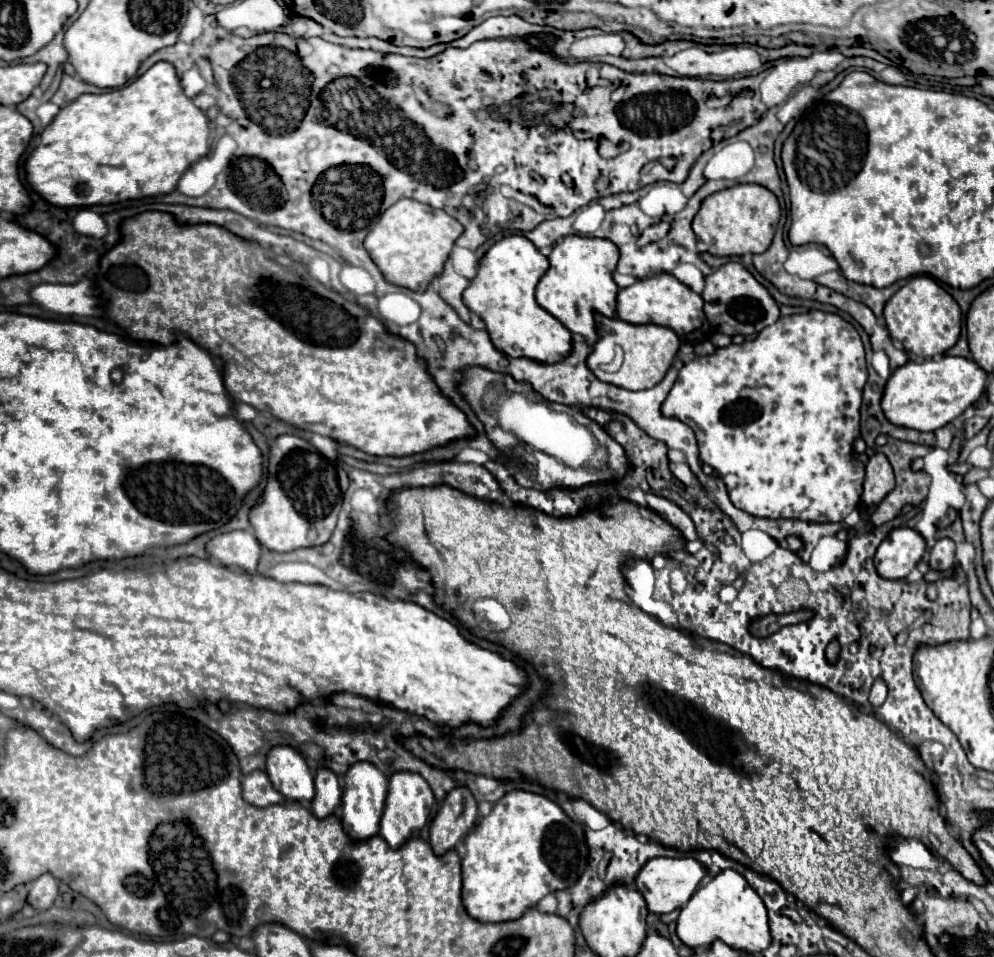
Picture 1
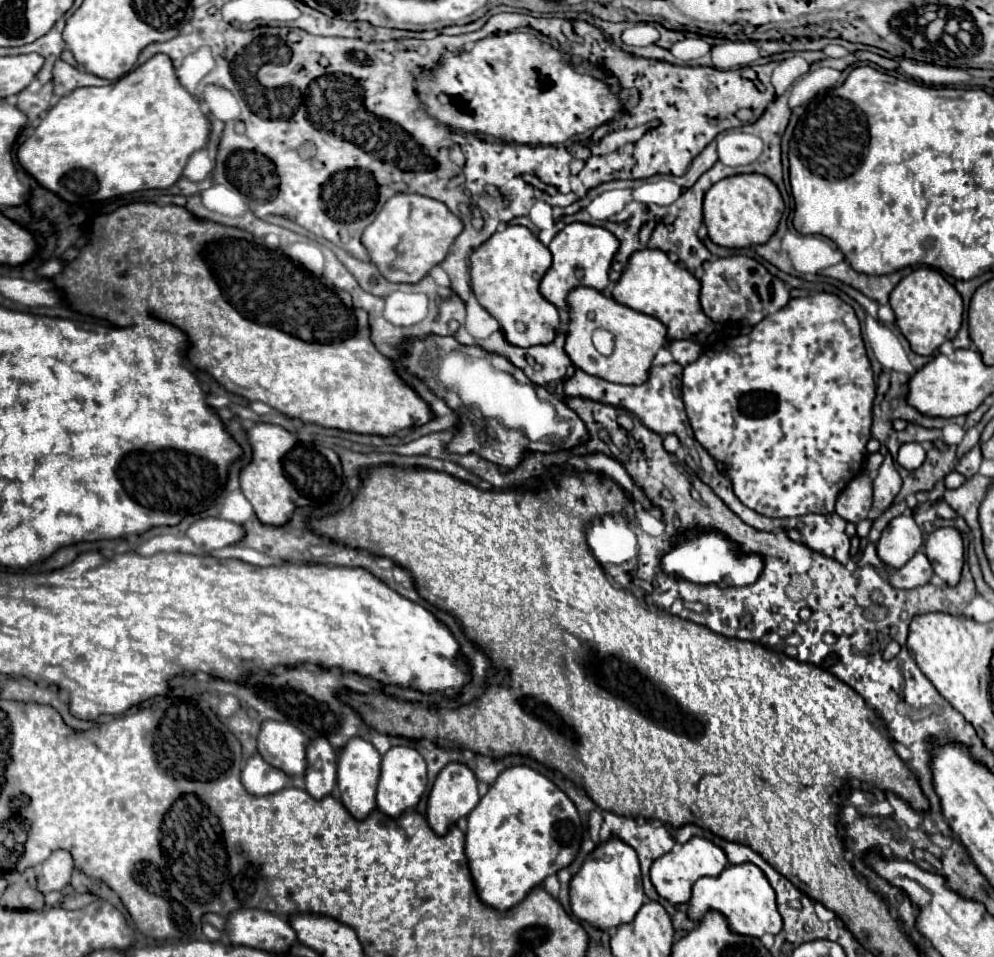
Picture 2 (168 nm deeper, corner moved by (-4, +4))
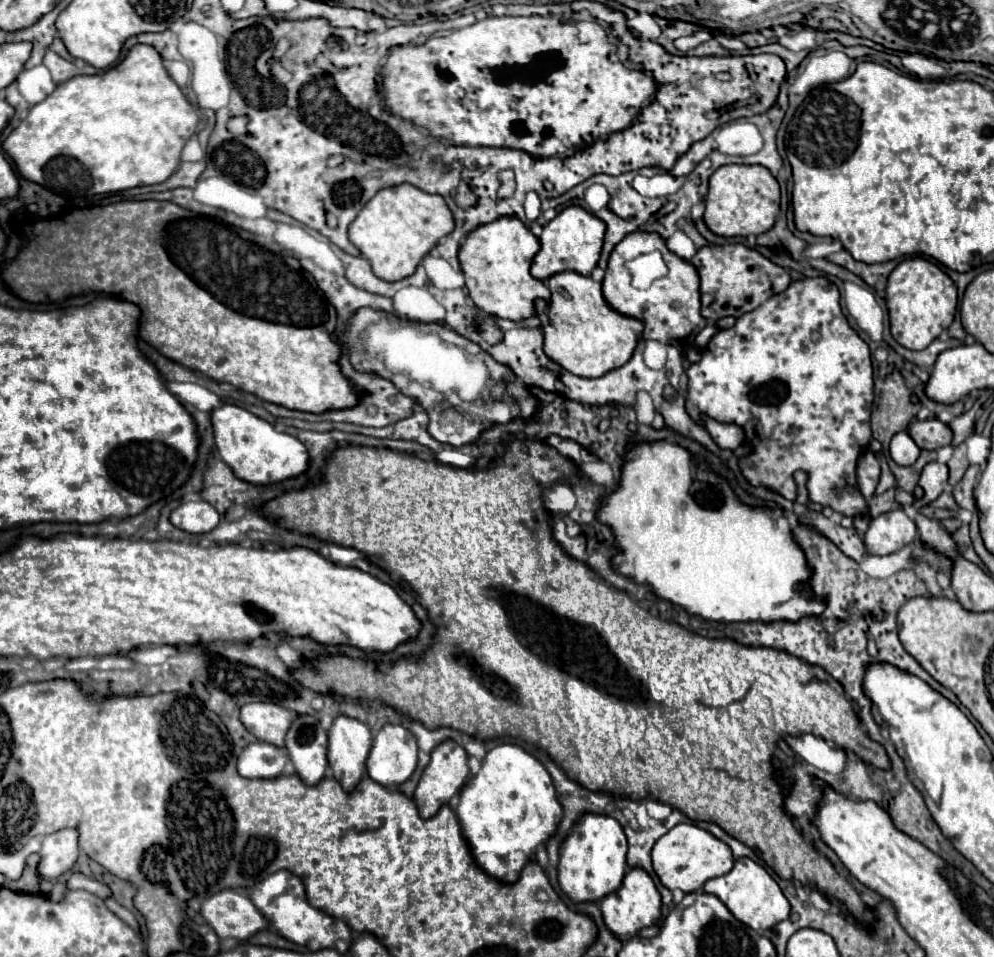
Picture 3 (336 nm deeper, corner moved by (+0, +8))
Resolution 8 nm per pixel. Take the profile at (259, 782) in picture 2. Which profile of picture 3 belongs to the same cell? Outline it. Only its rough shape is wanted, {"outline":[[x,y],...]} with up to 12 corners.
{"outline":[[253,742],[237,758],[243,778],[281,776],[287,752]]}

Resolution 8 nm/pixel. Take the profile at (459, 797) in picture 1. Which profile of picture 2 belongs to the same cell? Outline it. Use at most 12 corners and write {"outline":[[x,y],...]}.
{"outline":[[449,762],[427,798],[439,836],[479,804],[477,778]]}

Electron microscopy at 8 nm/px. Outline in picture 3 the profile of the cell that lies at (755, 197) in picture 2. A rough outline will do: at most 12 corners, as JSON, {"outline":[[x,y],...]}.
{"outline":[[763,166],[709,178],[705,224],[717,236],[763,234],[779,184]]}

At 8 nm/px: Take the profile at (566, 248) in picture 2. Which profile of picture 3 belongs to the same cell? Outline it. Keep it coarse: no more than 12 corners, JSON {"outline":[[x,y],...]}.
{"outline":[[579,206],[543,228],[531,276],[591,276],[603,220]]}

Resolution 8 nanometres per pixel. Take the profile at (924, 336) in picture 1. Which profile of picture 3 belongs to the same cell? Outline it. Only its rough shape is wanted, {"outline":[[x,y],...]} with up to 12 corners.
{"outline":[[927,258],[889,276],[893,338],[923,350],[957,312],[957,286]]}

